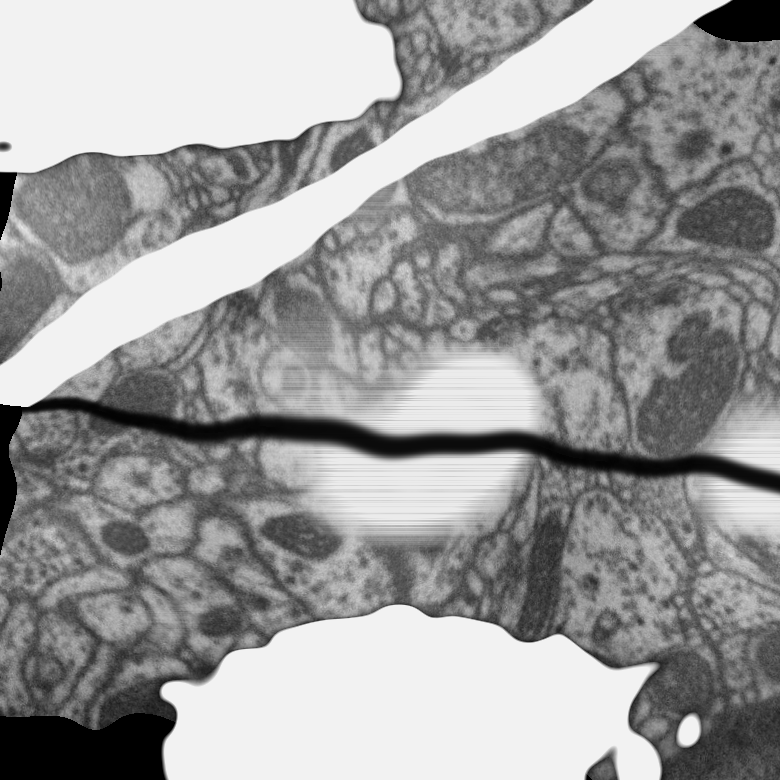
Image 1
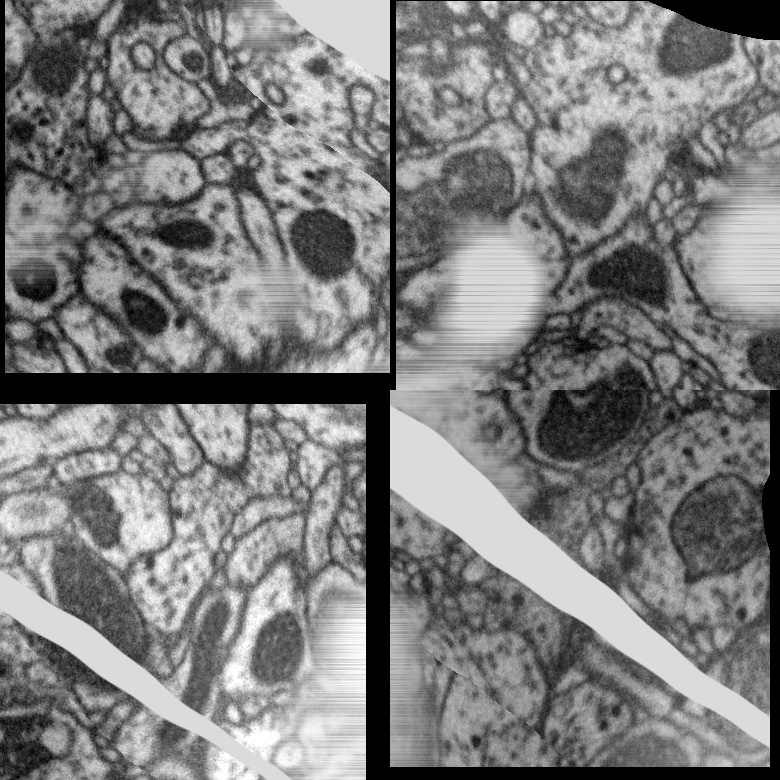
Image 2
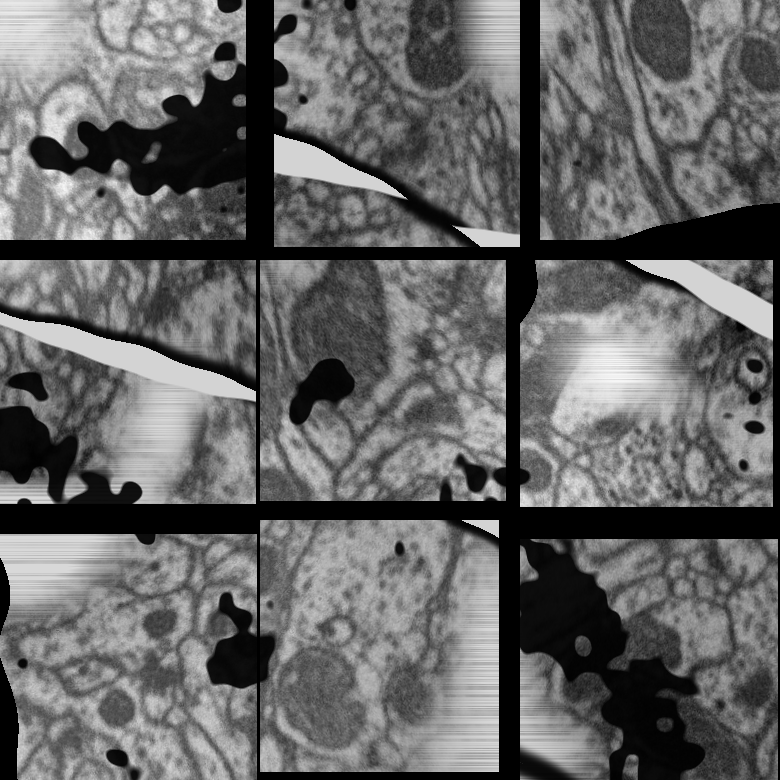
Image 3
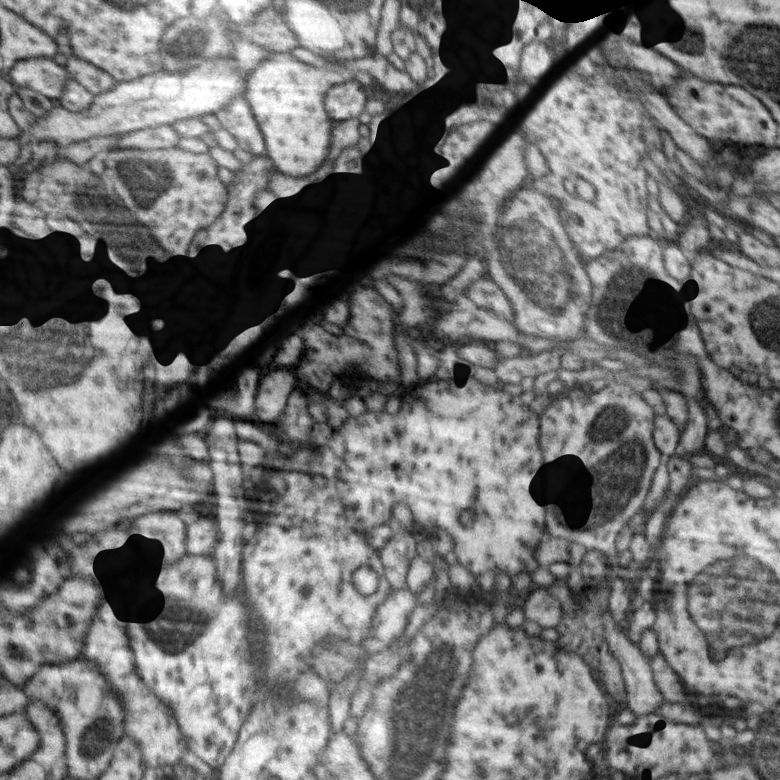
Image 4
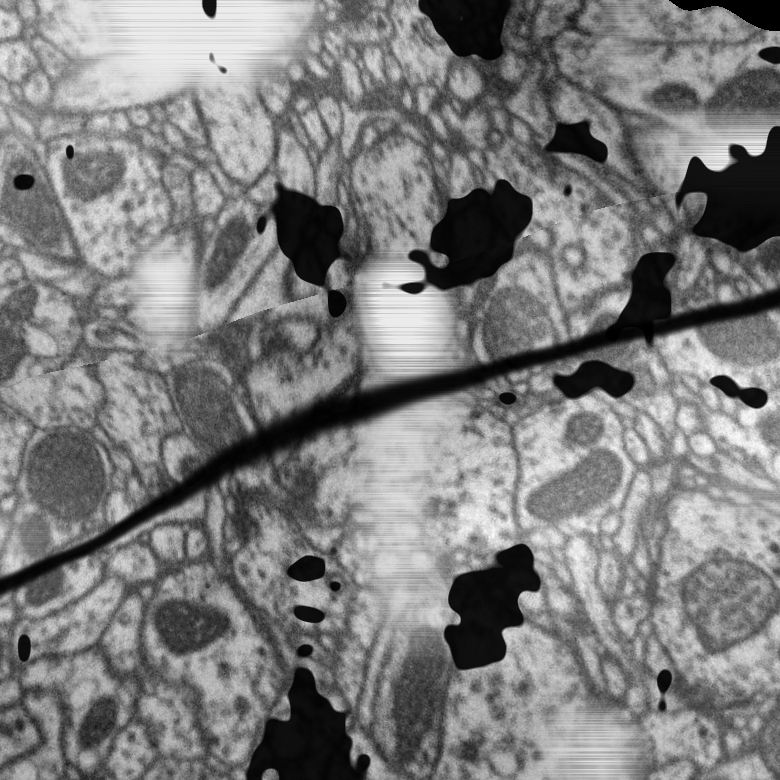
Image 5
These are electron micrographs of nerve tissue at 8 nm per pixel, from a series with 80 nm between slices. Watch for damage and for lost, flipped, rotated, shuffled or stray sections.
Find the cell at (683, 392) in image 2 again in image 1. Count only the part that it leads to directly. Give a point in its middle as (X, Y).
(779, 343)

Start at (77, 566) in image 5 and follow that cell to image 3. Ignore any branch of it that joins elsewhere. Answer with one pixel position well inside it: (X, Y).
(156, 567)

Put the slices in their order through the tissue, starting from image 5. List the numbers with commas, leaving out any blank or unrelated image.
5, 4, 1, 2, 3

